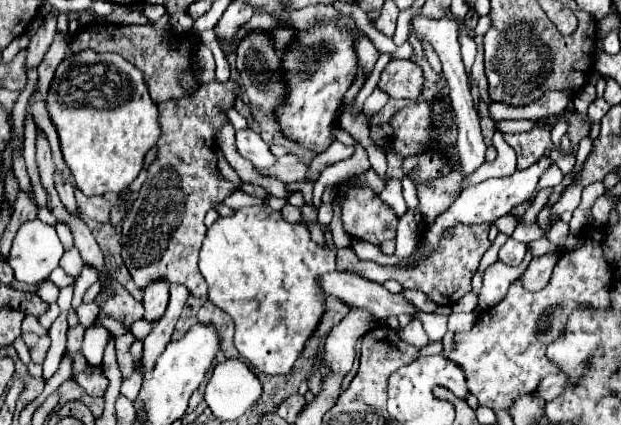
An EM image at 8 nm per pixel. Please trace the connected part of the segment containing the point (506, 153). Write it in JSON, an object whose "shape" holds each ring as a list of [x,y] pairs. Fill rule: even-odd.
{"shape":[[[495,131],[493,143],[495,143],[495,147],[497,147],[497,159],[495,159],[493,163],[487,163],[487,161],[485,161],[483,167],[479,167],[477,177],[465,177],[463,187],[473,185],[473,183],[481,183],[483,179],[489,179],[489,177],[505,177],[505,175],[511,175],[511,173],[517,171],[515,151],[513,151],[513,147],[509,147],[509,145],[505,143],[501,131]]]}

